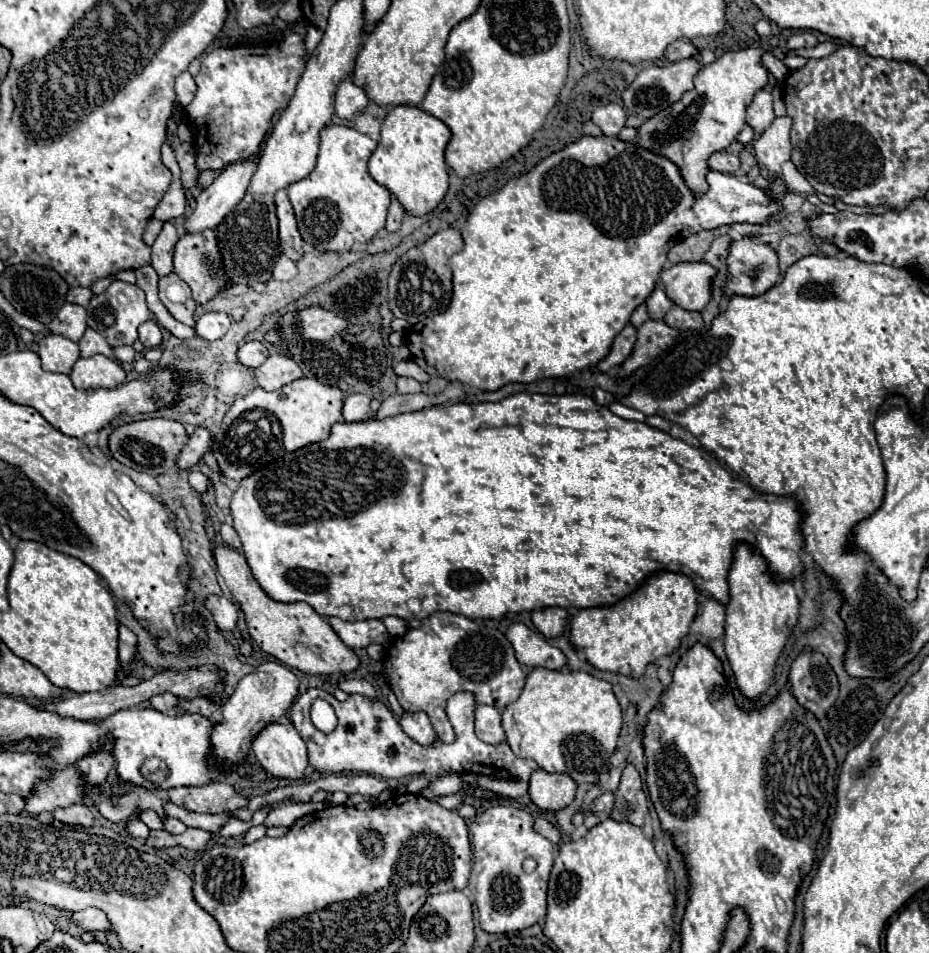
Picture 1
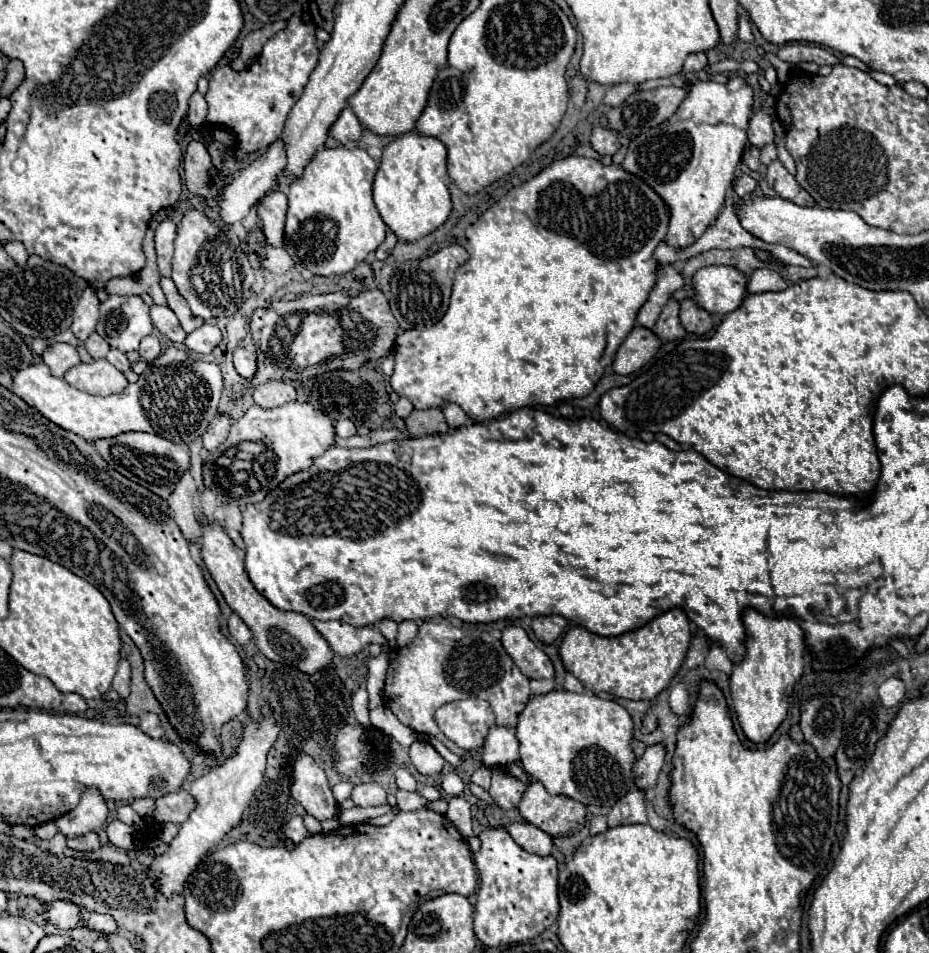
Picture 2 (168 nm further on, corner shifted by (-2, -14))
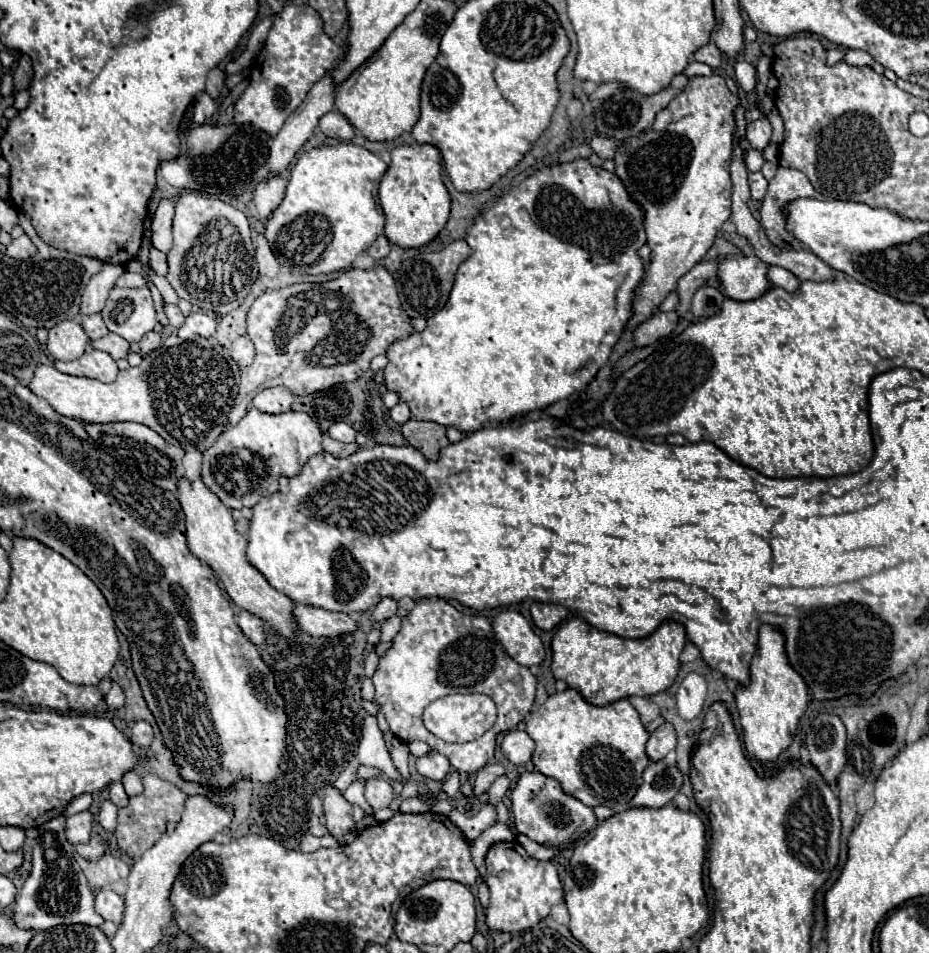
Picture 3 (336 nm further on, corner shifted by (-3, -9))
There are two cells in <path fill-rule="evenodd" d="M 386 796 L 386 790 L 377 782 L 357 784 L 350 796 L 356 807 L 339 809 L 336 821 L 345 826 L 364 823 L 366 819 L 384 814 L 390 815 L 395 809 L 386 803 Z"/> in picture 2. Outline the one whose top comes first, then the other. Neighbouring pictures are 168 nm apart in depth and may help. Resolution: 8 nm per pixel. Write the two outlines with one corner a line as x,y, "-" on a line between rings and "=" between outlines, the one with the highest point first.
377,782
357,784
350,799
361,808
378,807
386,804
387,792
=
387,803
383,804
383,806
366,808
361,808
356,805
354,808
339,809
336,821
339,821
342,826
354,825
364,823
364,820
374,818
376,816
382,816
384,814
390,815
394,810
395,809

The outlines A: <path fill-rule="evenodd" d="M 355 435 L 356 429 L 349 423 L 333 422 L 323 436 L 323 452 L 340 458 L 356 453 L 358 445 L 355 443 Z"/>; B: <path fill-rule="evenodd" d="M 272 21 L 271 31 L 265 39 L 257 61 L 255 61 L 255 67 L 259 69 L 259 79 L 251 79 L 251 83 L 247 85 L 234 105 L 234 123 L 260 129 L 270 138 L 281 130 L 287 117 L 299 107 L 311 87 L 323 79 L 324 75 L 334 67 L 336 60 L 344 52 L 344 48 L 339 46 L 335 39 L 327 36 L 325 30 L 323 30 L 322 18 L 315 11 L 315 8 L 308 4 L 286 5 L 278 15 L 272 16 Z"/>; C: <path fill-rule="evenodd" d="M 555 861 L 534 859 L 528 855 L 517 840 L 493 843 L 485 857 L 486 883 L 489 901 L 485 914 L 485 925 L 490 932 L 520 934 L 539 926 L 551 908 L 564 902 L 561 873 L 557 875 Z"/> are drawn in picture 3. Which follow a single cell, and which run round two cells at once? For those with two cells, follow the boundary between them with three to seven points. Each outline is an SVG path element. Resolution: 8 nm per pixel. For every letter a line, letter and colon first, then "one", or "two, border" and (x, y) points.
A: two, border (325, 433), (342, 442), (354, 441)
B: one
C: one

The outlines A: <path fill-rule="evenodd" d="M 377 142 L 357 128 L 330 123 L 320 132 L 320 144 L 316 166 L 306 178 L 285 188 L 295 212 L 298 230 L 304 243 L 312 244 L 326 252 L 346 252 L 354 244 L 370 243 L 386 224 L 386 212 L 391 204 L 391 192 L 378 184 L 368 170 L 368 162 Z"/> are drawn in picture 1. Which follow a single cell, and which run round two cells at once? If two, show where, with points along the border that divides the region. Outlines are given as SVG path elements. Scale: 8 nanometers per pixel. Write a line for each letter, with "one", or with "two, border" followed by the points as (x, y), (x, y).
A: one

